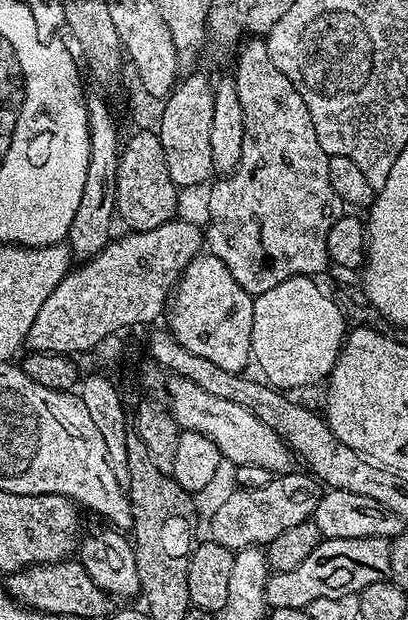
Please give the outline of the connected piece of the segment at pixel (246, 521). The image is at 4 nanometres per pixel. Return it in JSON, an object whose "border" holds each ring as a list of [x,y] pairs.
{"border":[[[301,471],[275,475],[274,480],[260,490],[238,488],[228,493],[210,516],[209,539],[231,550],[265,546],[272,538],[284,534],[284,530],[311,519],[316,506],[320,506],[324,488],[313,475]]]}

